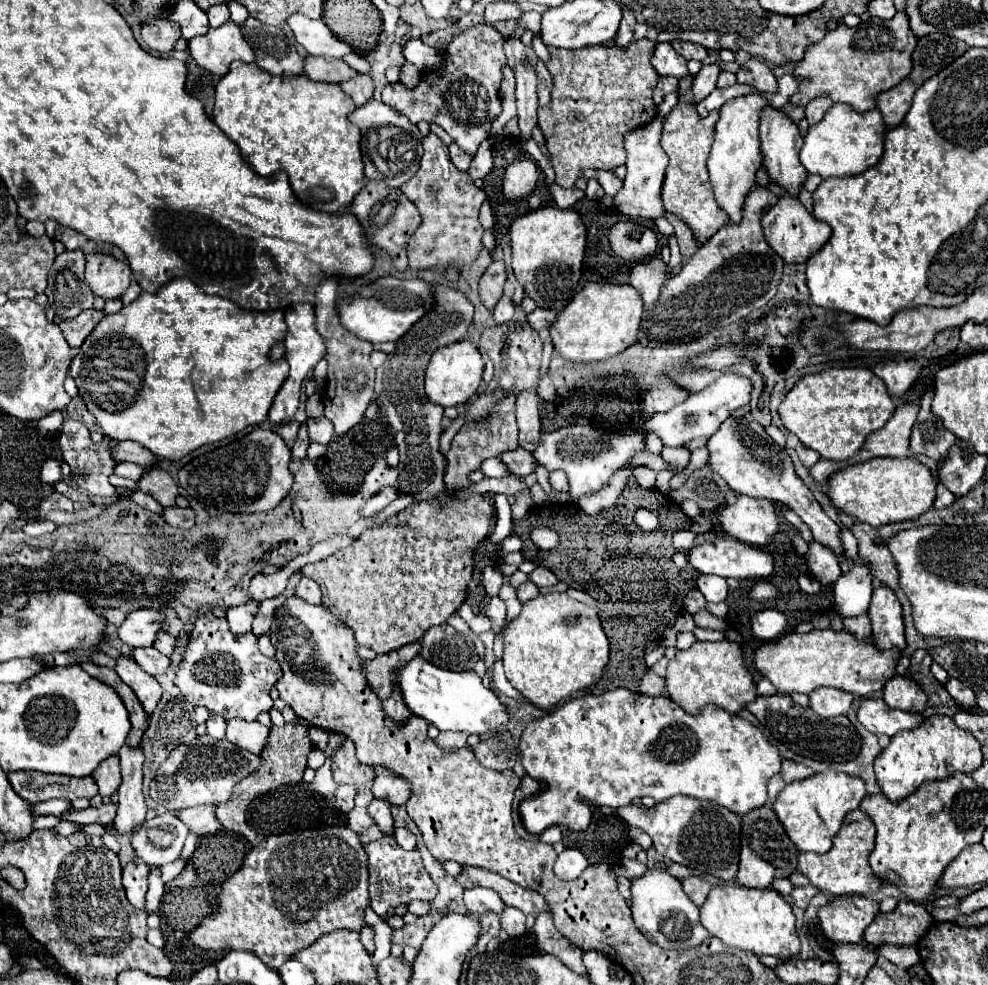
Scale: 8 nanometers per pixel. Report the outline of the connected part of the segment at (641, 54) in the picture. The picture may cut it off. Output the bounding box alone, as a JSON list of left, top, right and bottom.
[539,38,659,188]

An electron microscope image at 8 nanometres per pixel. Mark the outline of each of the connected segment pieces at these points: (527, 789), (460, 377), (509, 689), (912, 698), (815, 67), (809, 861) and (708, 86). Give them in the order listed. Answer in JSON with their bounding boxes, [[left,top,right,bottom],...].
[[513,774,539,808],[425,340,483,406],[493,660,523,700],[881,676,927,712],[791,12,917,112],[799,810,887,896],[693,64,721,102]]

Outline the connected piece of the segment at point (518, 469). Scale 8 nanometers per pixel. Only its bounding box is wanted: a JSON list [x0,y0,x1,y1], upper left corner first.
[508,447,536,476]

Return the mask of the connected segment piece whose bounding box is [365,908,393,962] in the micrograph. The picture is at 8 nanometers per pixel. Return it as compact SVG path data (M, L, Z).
M371 908L365 910L365 918L367 918L367 924L375 932L375 946L377 948L375 948L373 960L379 962L379 960L391 956L391 936L393 936L393 928L381 916L377 916Z

